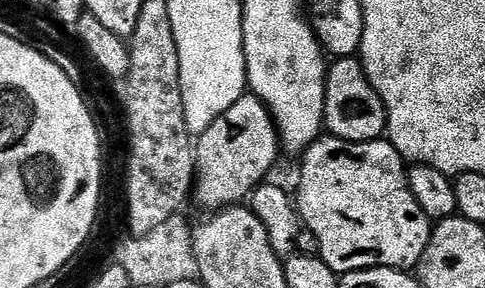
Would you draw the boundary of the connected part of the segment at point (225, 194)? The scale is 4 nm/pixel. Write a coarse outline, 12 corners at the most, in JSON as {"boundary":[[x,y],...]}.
{"boundary":[[241,96],[196,141],[195,197],[244,201],[280,152],[266,105]]}

